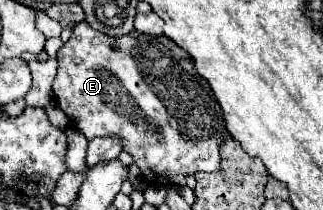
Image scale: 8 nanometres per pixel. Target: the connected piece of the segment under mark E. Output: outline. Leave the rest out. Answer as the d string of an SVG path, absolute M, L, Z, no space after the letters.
M81 21L75 25L71 39L57 52L56 59L59 69L53 81L53 98L65 115L73 119L73 127L87 139L117 135L123 141L123 151L133 157L145 181L185 187L187 175L221 169L221 143L229 137L221 105L209 83L197 73L189 53L167 35L153 37L133 29L121 37L109 37Z

